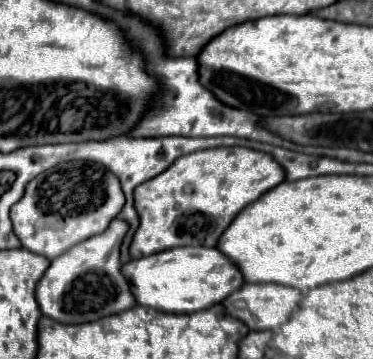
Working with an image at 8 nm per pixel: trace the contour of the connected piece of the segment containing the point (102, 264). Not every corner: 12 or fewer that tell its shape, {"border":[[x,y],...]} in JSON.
{"border":[[126,221],[56,257],[42,315],[86,323],[134,307],[120,271]]}

